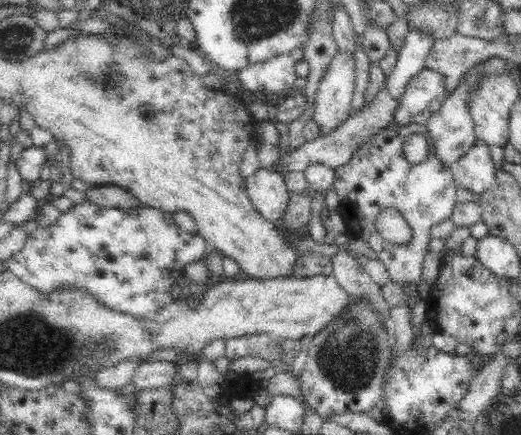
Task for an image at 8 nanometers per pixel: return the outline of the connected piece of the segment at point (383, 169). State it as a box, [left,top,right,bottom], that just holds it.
[332,125,457,332]

